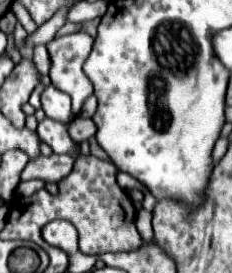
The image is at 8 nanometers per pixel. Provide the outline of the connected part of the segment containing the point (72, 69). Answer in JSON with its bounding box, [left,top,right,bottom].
[47,33,93,117]

